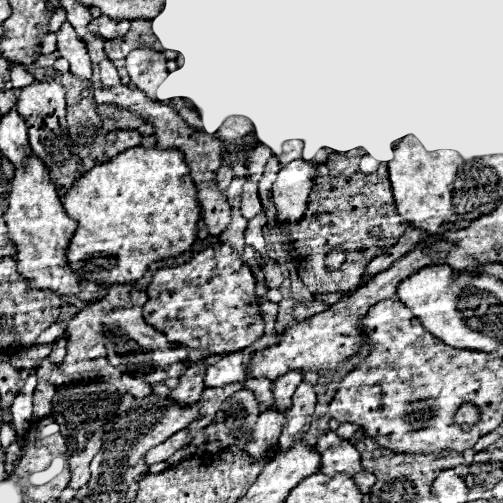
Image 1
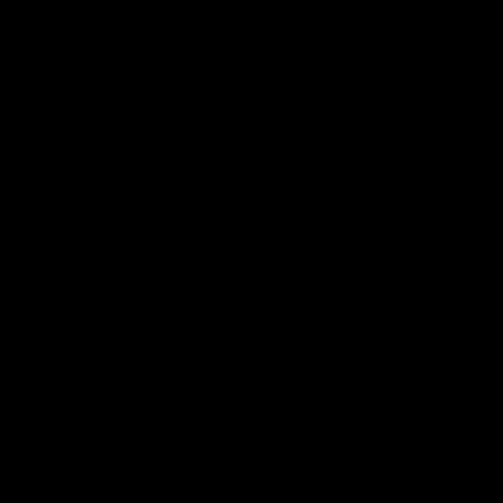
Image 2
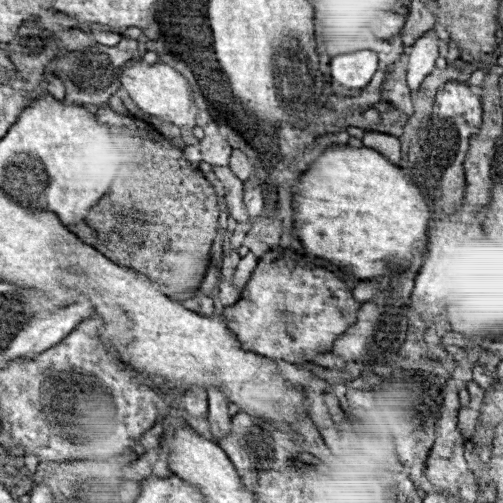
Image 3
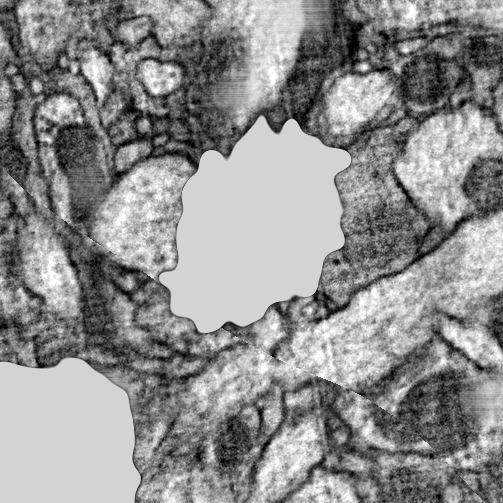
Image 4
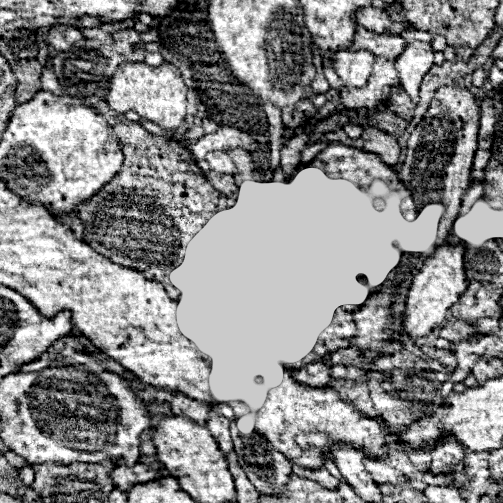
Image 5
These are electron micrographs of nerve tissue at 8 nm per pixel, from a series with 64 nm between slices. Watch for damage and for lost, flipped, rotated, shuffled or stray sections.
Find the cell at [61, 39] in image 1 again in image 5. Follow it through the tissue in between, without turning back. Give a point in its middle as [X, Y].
[417, 60]

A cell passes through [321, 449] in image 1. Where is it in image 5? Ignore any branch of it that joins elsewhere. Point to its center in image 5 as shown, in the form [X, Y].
[125, 477]

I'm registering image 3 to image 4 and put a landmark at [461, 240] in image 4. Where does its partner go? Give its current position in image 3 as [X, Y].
[53, 231]

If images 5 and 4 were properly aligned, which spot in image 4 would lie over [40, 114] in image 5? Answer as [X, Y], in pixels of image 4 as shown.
[474, 123]

